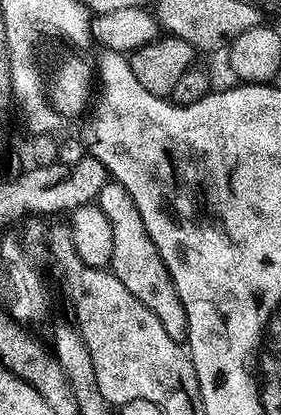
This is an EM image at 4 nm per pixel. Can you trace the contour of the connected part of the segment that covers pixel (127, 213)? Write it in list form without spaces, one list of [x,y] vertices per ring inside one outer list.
[[[109,180],[96,197],[95,204],[100,206],[102,215],[110,219],[110,228],[114,231],[114,255],[110,271],[126,286],[126,291],[142,303],[154,315],[158,315],[158,323],[162,323],[166,335],[178,343],[187,342],[188,324],[186,323],[186,307],[182,307],[182,299],[178,299],[178,291],[172,282],[170,271],[158,255],[158,247],[150,239],[146,227],[142,223],[142,215],[138,215],[138,207],[134,207],[134,199],[116,181]]]

